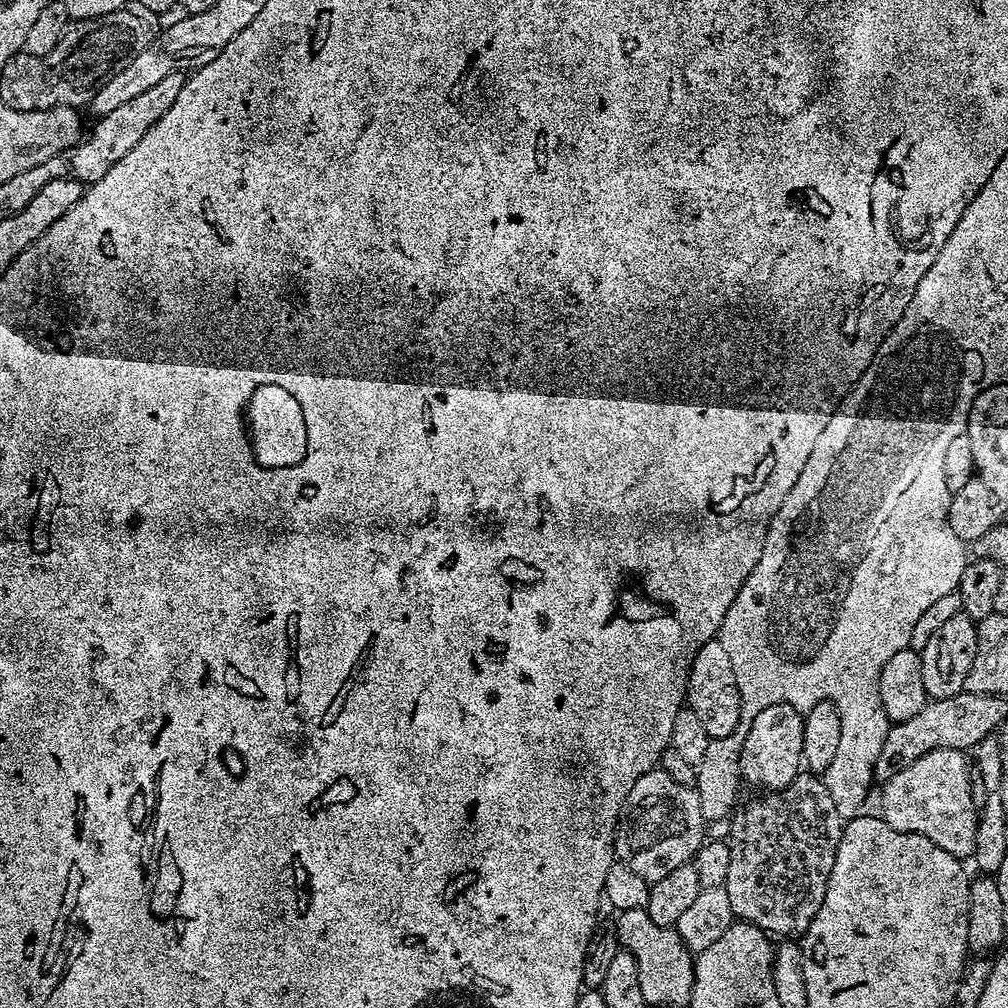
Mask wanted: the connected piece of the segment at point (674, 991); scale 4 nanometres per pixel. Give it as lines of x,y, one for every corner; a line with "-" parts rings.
643,907
631,908
619,913
616,920
616,940
619,947
631,957
636,965
636,986
640,989
645,1005
685,1005
692,991
693,953
680,940
675,927
658,926

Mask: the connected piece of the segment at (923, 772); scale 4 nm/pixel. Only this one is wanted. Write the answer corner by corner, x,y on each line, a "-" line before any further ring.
935,748
922,754
883,781
884,793
880,796
878,809
882,819
894,826
894,830
922,834
922,838
930,838
934,846
942,846
946,854
961,862
971,857
972,835
976,833
978,815
977,801
972,801
974,784
964,773
964,756
959,748

